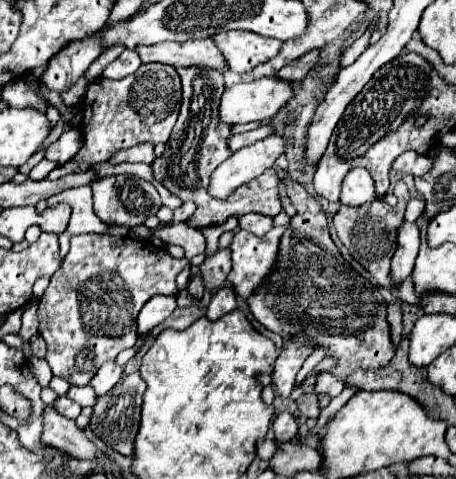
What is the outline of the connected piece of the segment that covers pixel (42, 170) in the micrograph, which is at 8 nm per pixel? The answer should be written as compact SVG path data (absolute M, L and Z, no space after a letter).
M43 159L41 163L37 163L33 169L31 169L31 173L29 173L29 177L33 179L33 181L41 181L41 179L45 179L45 175L51 171L51 169L55 169L57 165L53 163L53 161L49 161L49 159Z

